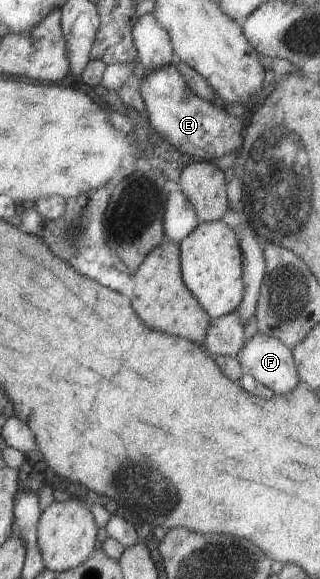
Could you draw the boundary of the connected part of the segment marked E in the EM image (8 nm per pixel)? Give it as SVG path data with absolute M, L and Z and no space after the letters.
M174 59L162 67L145 71L141 80L134 81L139 96L145 103L145 116L150 127L160 135L164 143L190 157L210 162L231 151L237 152L242 141L246 115L232 117L224 107L216 107L191 92L175 66L176 62Z

